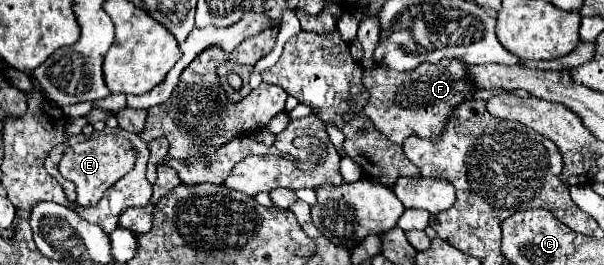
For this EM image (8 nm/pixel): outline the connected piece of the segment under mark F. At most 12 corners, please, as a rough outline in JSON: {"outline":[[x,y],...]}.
{"outline":[[468,64],[364,72],[364,114],[400,146],[440,138],[476,92]]}

